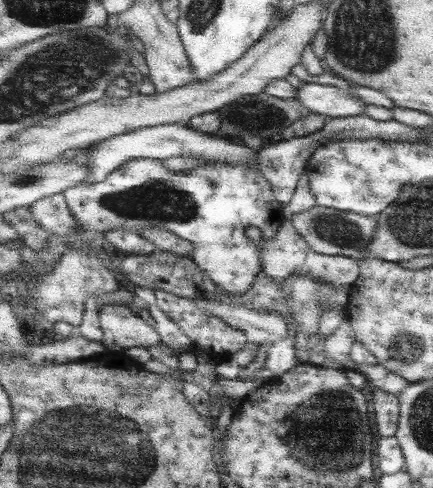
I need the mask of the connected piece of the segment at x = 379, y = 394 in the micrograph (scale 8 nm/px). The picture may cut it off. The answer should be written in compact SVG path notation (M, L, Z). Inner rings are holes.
M374 387L372 403L375 414L376 433L379 434L380 438L396 436L400 422L399 398Z

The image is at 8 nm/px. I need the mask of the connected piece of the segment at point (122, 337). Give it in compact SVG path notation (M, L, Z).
M103 305L100 307L100 323L104 330L106 348L115 355L133 346L159 346L161 336L145 314L135 314L122 305Z

